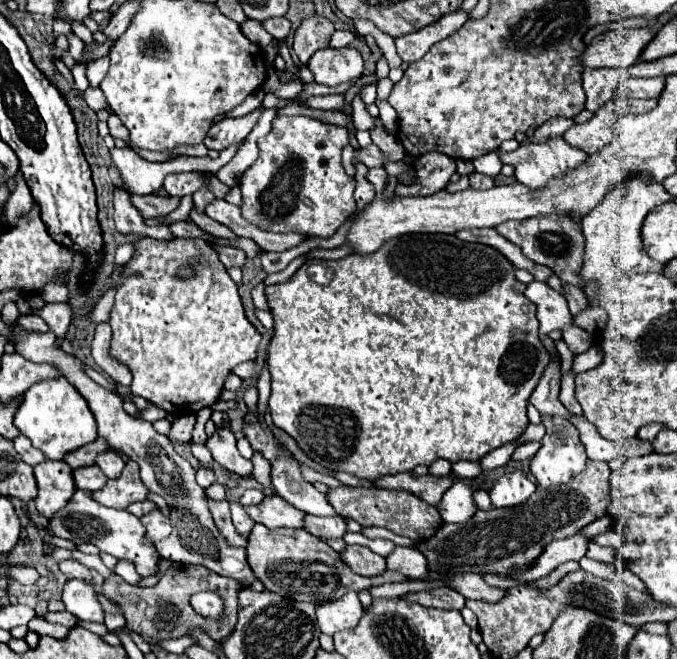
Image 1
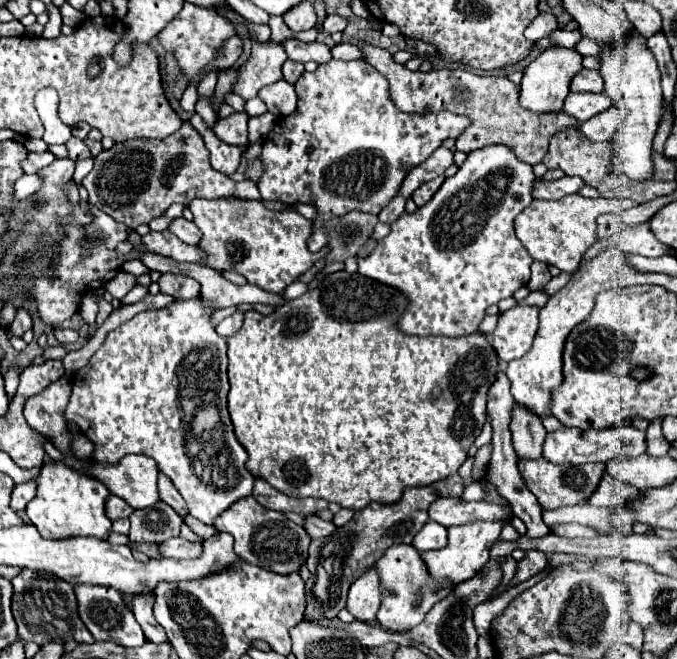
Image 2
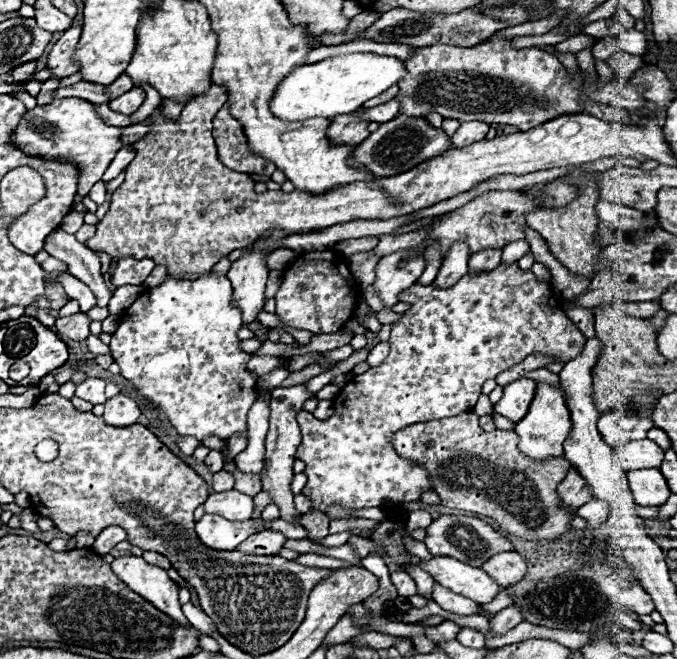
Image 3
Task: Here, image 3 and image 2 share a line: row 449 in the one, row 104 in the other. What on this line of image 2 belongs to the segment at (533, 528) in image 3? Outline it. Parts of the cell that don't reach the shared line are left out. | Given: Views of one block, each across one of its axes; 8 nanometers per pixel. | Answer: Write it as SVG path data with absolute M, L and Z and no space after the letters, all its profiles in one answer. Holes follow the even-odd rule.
M350 38L350 44L358 46L364 60L374 66L390 84L390 98L398 110L406 114L428 114L450 110L454 114L462 114L470 118L470 126L466 128L466 136L456 138L456 148L462 152L472 152L490 144L506 144L510 146L518 158L528 164L538 164L546 156L550 138L578 122L564 112L558 114L534 114L524 110L518 104L518 86L514 86L506 76L476 76L468 70L430 70L430 72L412 72L404 64L388 58L388 50L372 46L364 40Z

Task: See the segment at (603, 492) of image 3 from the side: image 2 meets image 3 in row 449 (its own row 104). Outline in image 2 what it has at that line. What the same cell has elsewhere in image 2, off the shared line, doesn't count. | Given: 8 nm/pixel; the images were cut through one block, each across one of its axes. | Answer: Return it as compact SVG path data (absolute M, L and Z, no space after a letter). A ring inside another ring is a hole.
M576 92L576 94L568 94L566 102L564 102L564 112L572 118L576 118L580 124L586 122L588 118L600 114L602 110L606 110L610 106L610 98L600 92L600 94L592 94L592 92Z

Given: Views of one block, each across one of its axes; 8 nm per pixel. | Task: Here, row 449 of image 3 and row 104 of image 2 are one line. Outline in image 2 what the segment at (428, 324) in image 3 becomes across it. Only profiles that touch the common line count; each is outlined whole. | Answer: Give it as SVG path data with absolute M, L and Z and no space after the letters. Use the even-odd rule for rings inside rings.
M330 60L320 64L314 72L304 72L302 78L298 78L296 92L296 112L280 118L262 142L264 150L260 160L264 164L264 172L258 180L258 190L264 200L304 202L318 208L318 218L314 220L312 236L308 240L310 252L322 250L328 242L328 236L322 228L324 222L328 222L332 216L344 216L350 210L378 214L396 196L404 176L412 166L424 162L442 144L442 140L458 138L470 124L468 118L452 112L414 116L396 110L388 92L384 92L382 74L362 60Z

